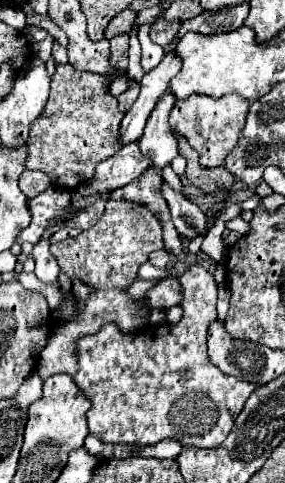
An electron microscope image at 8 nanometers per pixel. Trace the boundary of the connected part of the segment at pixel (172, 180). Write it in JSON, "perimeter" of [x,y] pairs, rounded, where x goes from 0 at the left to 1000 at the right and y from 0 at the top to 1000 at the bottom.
{"perimeter":[[[586,342],[586,346],[579,346],[579,354],[572,354],[572,371],[579,371],[579,379],[586,379],[607,395],[621,395],[621,400],[635,400],[635,404],[649,404],[649,408],[656,408],[656,400],[642,400],[642,379],[635,379],[635,371],[607,358],[600,342]]]}

